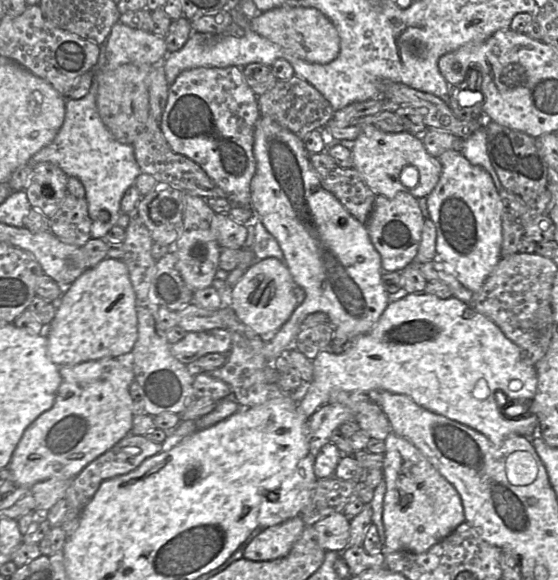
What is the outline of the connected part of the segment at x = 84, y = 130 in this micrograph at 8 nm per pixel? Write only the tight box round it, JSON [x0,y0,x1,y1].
[27,70,142,239]

